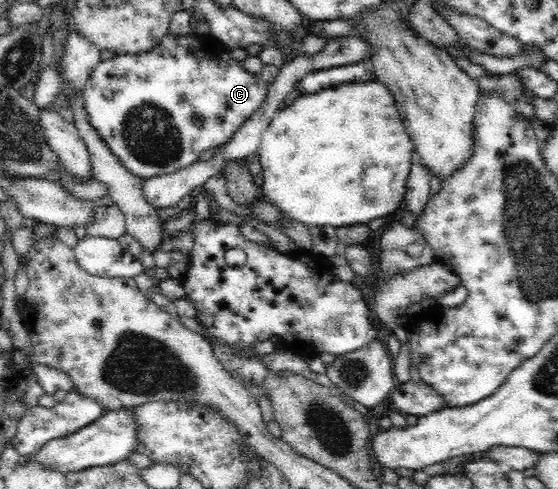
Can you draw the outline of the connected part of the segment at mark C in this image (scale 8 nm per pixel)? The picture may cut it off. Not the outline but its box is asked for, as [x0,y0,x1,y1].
[81,34,267,180]

